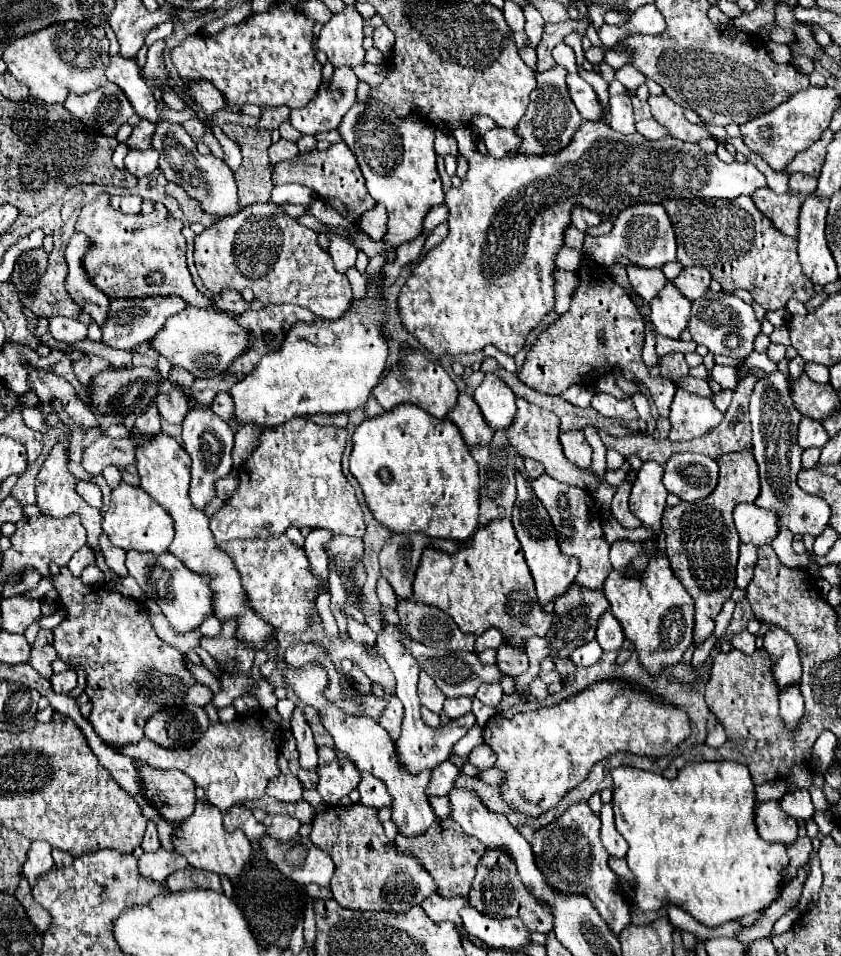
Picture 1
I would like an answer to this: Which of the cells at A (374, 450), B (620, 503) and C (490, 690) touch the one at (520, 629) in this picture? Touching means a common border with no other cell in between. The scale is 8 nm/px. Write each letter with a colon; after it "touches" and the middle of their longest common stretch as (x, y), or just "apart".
A: touches (472, 535)
B: apart
C: apart

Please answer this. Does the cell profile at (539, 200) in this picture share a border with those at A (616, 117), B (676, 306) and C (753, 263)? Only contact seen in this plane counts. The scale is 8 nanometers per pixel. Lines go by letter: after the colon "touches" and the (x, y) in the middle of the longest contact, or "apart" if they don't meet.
A: touches (618, 131)
B: apart
C: touches (708, 198)

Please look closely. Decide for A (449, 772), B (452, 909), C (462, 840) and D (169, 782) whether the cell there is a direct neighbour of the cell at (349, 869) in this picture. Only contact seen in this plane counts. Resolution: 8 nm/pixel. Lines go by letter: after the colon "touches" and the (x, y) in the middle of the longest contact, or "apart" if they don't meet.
A: apart
B: touches (428, 897)
C: touches (420, 863)
D: apart

